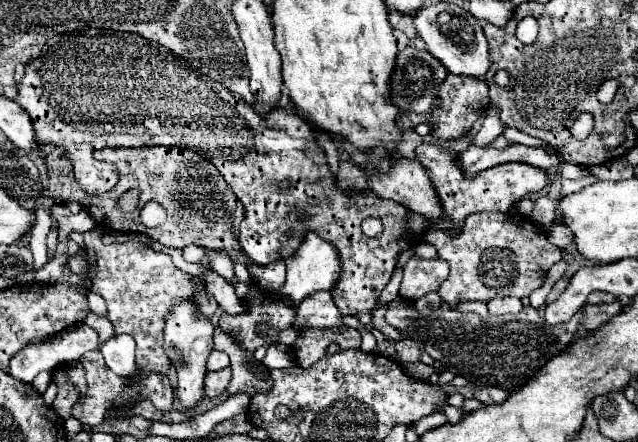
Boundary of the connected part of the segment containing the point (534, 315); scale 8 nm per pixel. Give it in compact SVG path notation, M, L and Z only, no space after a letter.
M394 298L388 304L388 324L398 328L404 338L420 340L422 348L434 360L440 360L446 370L454 372L456 376L464 376L466 380L470 380L474 384L496 386L496 388L504 388L508 392L520 390L550 358L566 352L566 348L570 346L582 318L584 318L584 310L580 310L576 316L572 316L570 322L564 324L564 326L548 326L544 316L536 308L526 306L526 308L522 308L522 312L518 316L490 316L490 318L482 318L476 312L460 312L458 310L458 320L450 322L450 320L444 320L444 318L428 318L428 316L424 318L424 316L420 316L414 302L410 302L406 298Z

